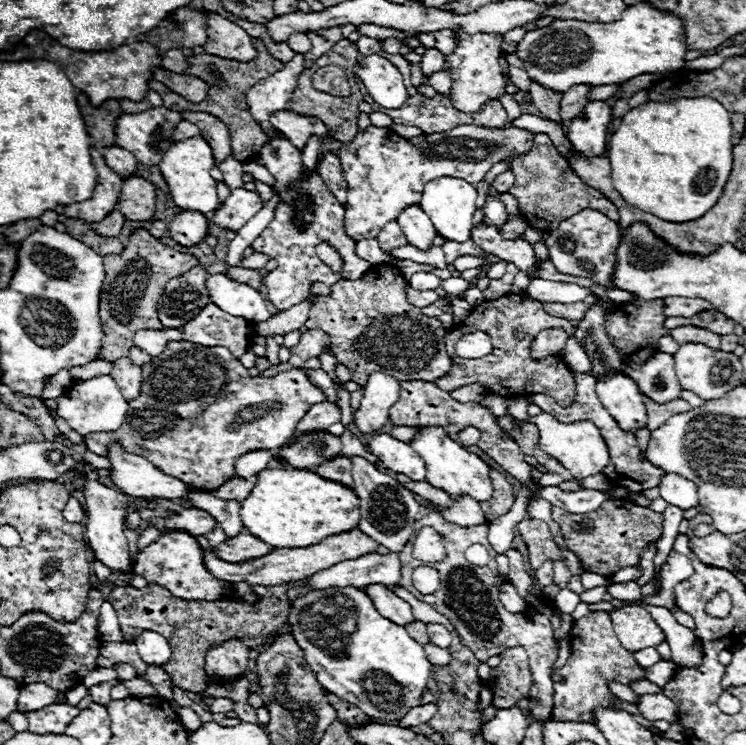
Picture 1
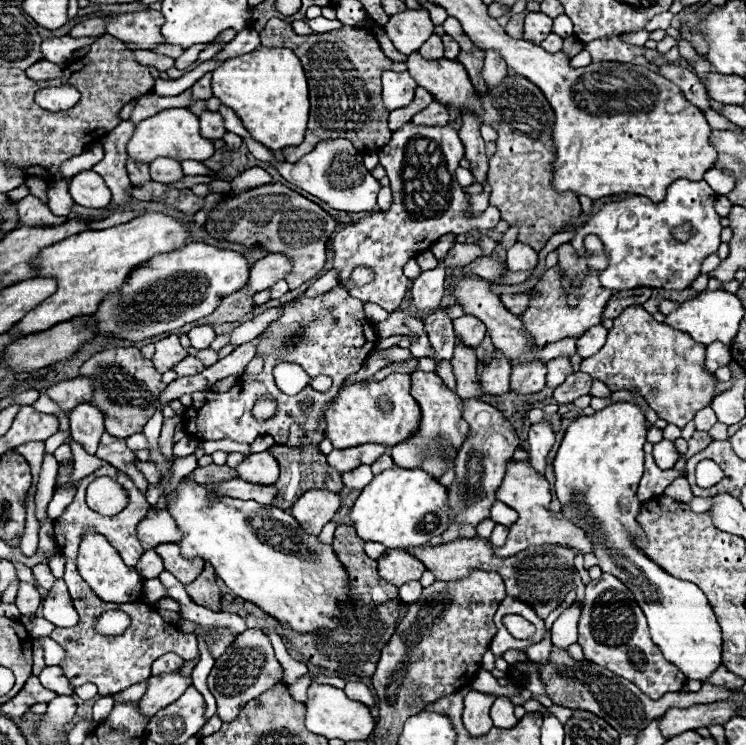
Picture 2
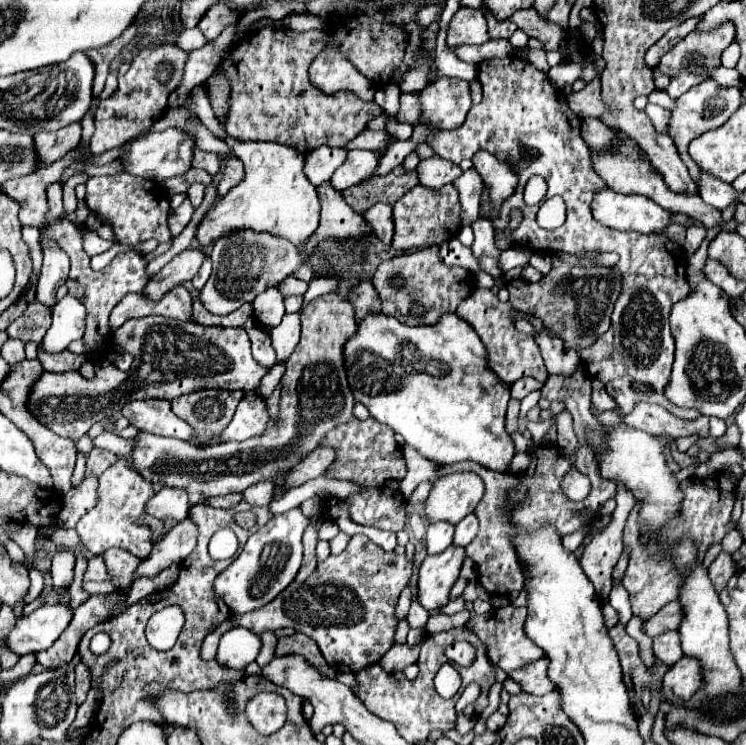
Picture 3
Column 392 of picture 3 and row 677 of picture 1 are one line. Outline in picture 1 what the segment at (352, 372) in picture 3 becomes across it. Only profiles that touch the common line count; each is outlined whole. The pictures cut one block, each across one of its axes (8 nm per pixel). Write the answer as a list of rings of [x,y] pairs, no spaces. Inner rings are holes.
[[[346,586],[298,596],[292,602],[288,624],[318,682],[338,698],[358,706],[366,716],[398,722],[410,708],[420,706],[432,668],[424,646],[412,640],[404,626],[378,614],[362,590]]]

